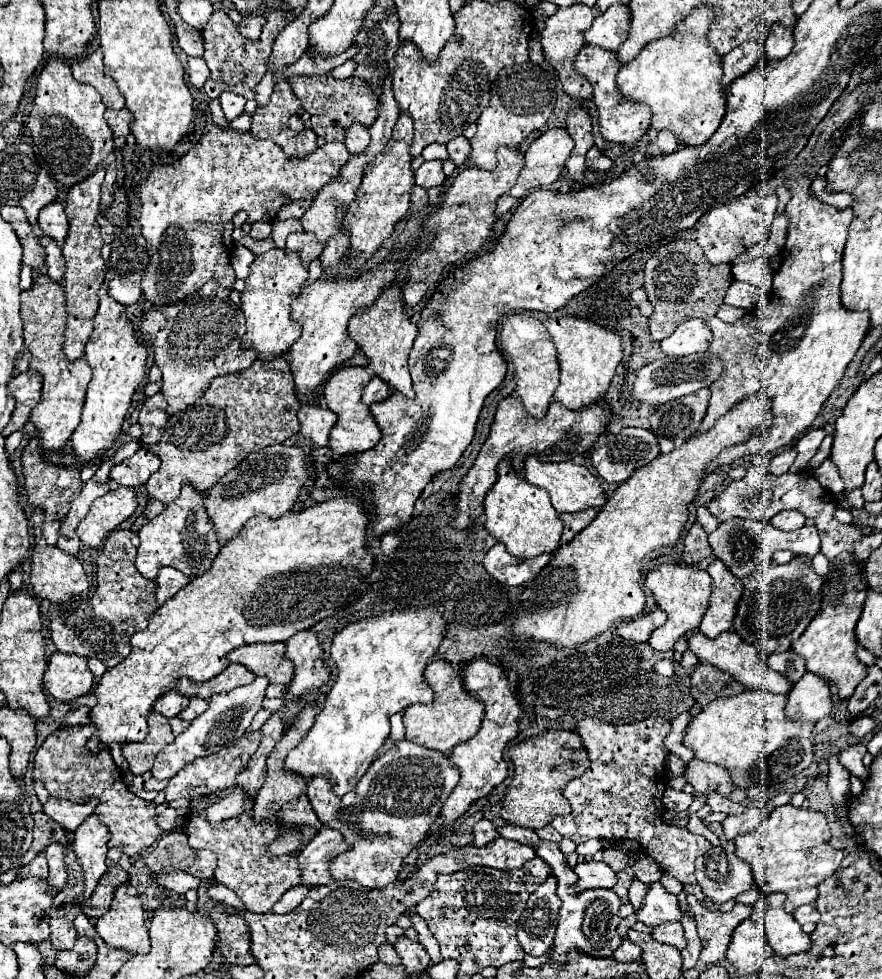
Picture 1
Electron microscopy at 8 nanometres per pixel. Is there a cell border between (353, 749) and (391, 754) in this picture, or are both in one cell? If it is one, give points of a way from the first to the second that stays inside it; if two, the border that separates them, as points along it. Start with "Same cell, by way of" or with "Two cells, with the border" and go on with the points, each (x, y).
Two cells, with the border (353, 789), (356, 788), (362, 776), (368, 771), (370, 764), (380, 755), (381, 749), (389, 739)

